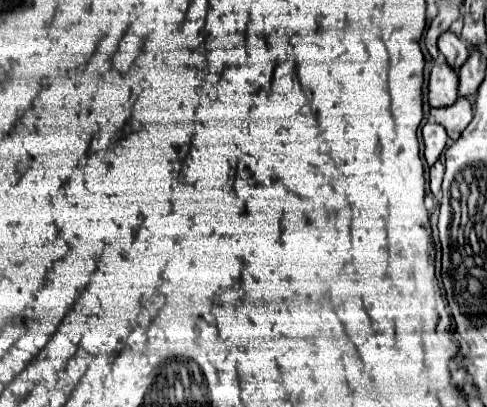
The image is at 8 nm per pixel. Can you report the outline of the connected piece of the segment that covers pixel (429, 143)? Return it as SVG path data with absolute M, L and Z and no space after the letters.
M426 122L422 128L422 138L424 138L424 156L428 166L432 166L432 162L438 160L438 156L442 154L442 150L446 148L446 130L442 124L436 122Z

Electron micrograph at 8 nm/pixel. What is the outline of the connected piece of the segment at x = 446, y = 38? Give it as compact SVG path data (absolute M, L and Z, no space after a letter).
M446 30L438 38L438 50L454 70L458 70L464 64L464 58L468 56L468 44L460 40L452 30Z

